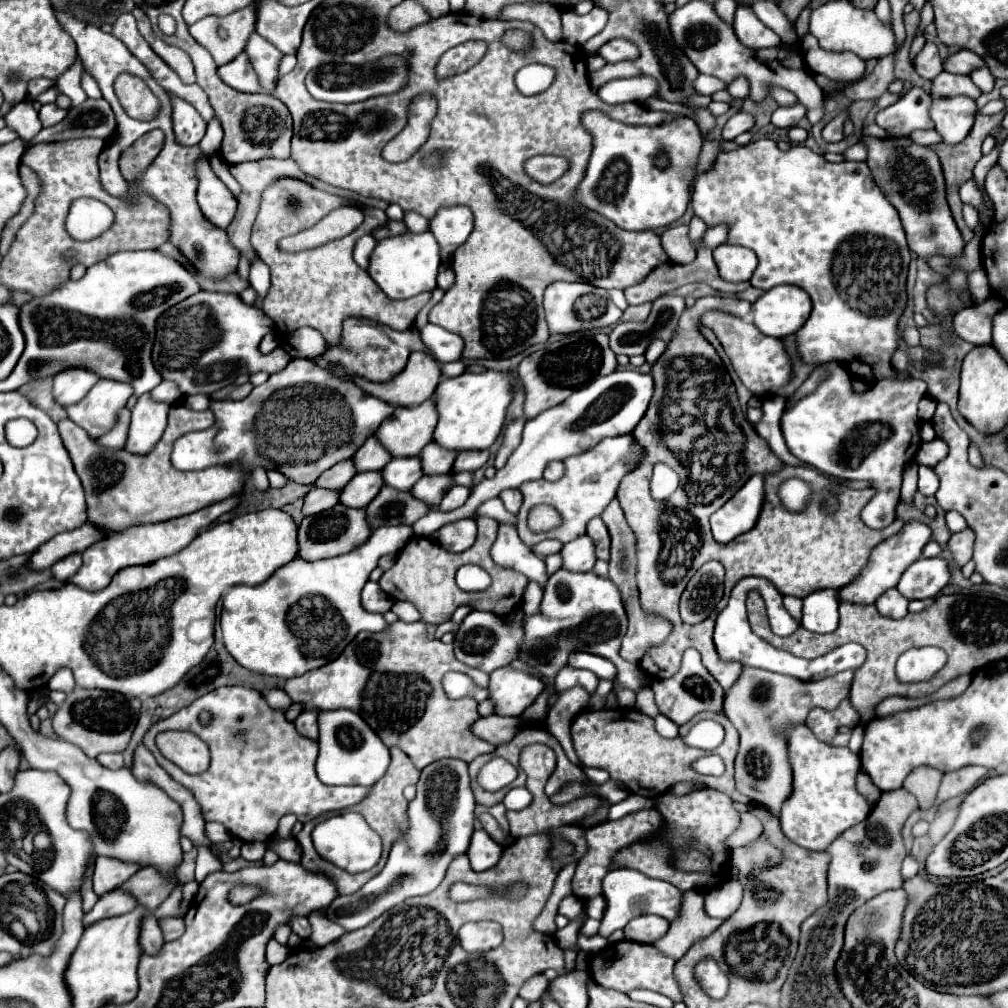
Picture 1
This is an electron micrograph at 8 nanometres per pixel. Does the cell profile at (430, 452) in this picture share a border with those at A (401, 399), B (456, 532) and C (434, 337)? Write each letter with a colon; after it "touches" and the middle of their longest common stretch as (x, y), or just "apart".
A: apart
B: apart
C: apart

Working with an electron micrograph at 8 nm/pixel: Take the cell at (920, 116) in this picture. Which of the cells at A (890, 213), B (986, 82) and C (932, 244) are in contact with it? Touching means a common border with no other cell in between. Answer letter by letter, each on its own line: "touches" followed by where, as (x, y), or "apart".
A: apart
B: apart
C: touches (897, 136)

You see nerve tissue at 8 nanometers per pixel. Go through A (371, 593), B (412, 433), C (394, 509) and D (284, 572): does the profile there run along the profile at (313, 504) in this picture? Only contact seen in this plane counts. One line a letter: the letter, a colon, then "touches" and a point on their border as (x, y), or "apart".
A: apart
B: apart
C: apart
D: apart

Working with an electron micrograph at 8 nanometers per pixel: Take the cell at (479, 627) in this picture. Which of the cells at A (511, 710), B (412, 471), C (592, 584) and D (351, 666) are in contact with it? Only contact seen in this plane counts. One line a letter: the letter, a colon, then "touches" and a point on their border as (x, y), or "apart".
A: touches (498, 668)
B: apart
C: touches (522, 639)
D: touches (465, 663)

